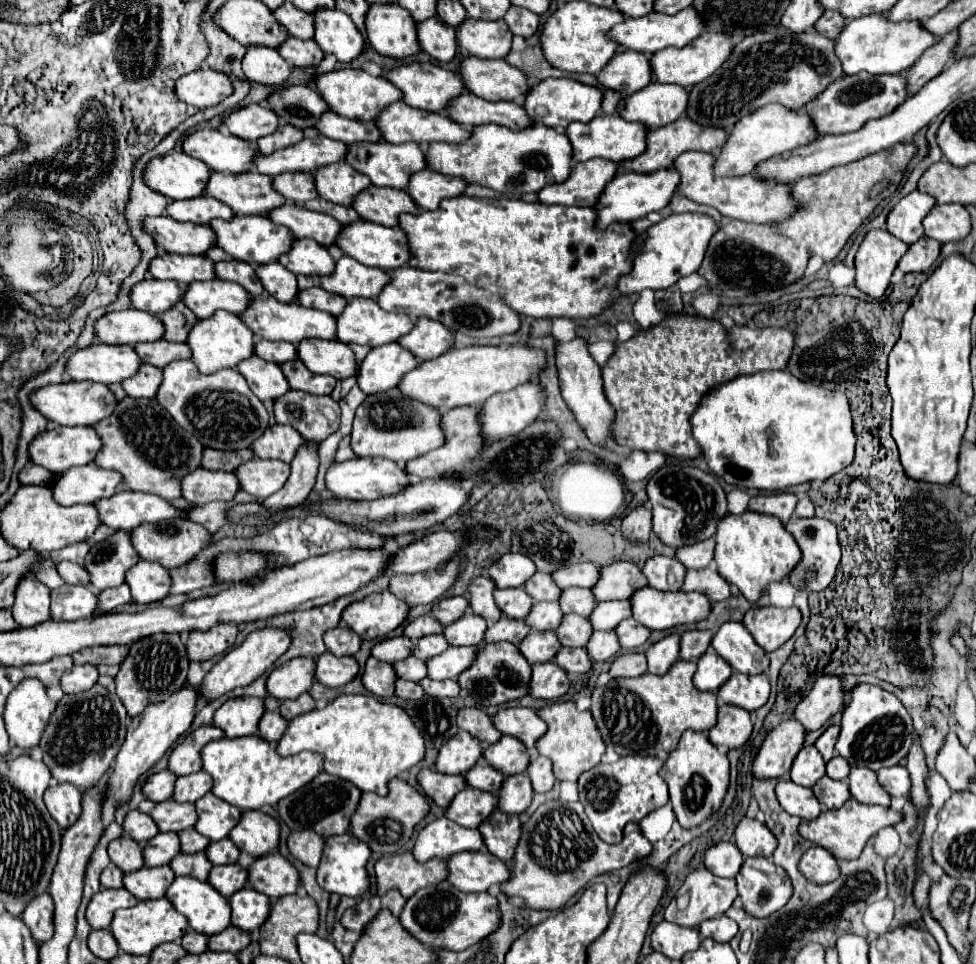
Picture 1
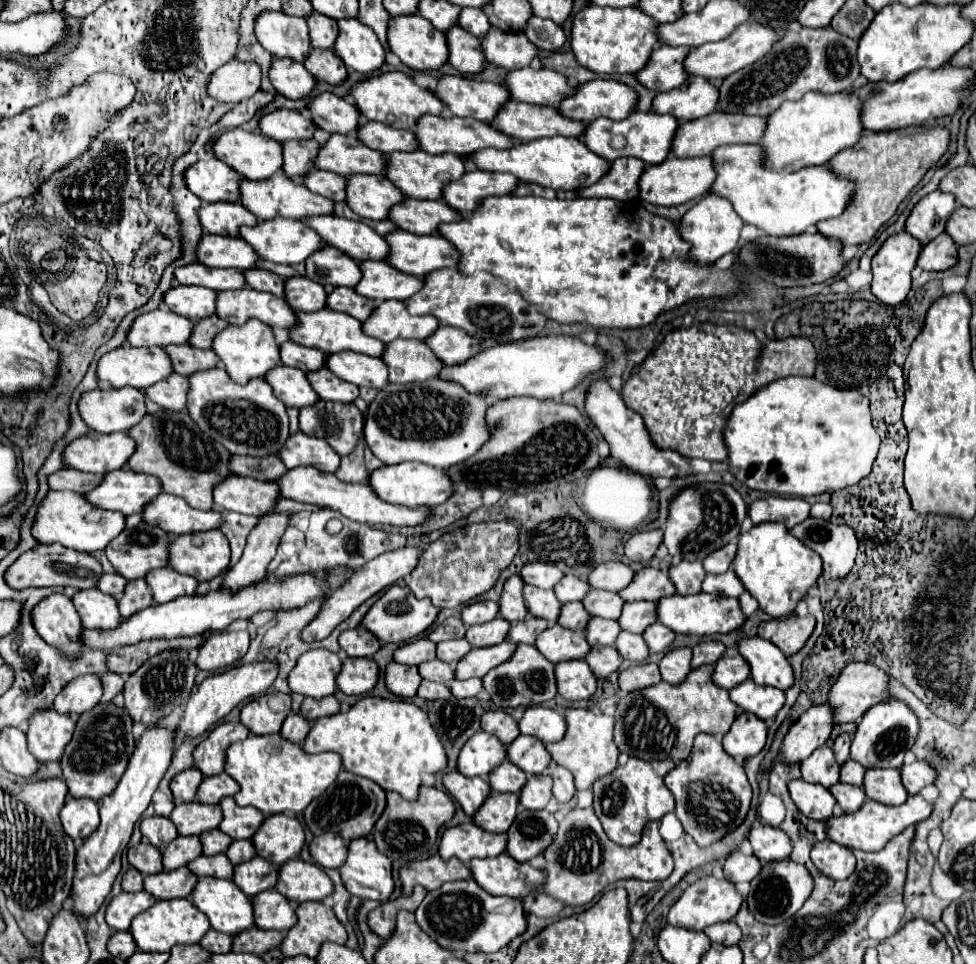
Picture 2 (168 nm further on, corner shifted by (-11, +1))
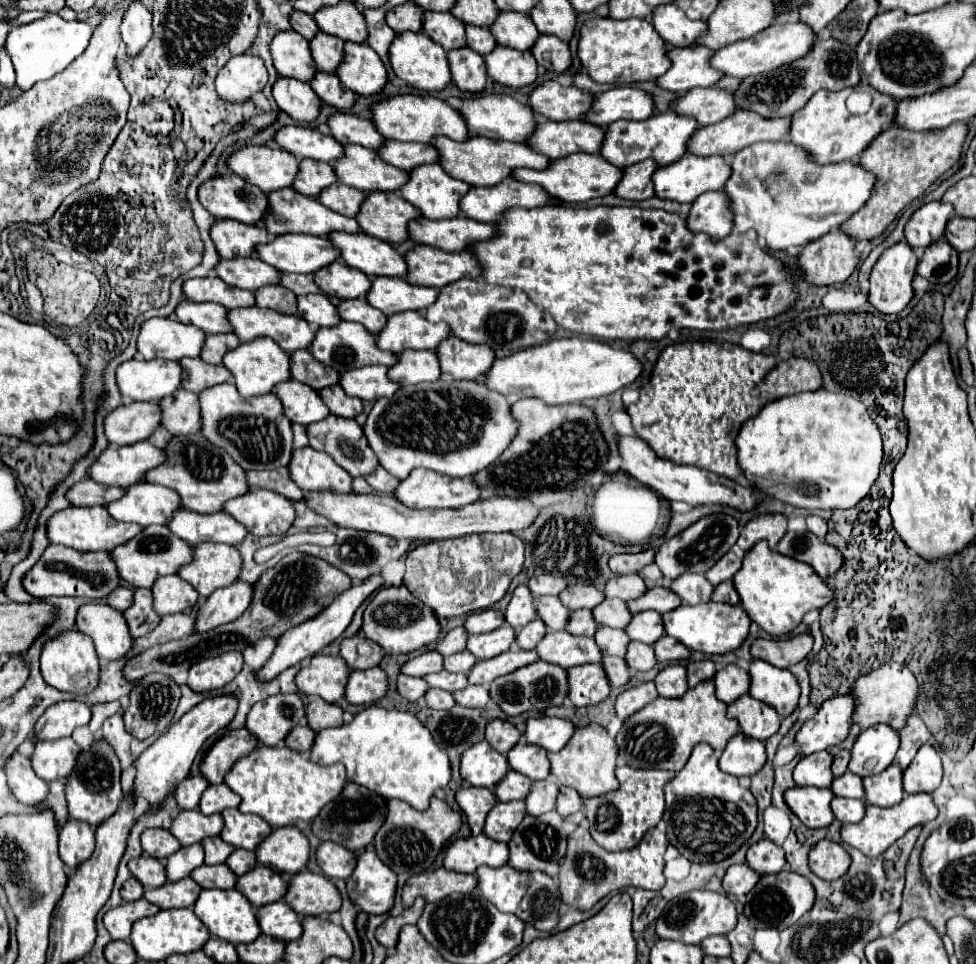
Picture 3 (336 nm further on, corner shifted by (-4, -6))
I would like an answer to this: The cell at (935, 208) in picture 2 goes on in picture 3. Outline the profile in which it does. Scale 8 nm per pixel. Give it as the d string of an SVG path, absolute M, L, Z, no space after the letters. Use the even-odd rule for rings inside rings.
M929 202L921 206L905 224L905 240L911 248L927 248L931 242L937 242L947 226L947 220L953 216L953 206L943 202Z

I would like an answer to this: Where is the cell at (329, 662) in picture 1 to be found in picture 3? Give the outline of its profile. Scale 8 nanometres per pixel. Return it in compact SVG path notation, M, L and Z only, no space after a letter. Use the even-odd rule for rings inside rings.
M381 668L353 670L347 680L345 698L351 704L371 704L387 692L387 674Z

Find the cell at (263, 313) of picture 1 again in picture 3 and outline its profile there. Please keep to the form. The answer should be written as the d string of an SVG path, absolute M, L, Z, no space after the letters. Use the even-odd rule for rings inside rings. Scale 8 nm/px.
M345 320L331 328L319 328L309 346L309 352L313 354L313 358L323 362L325 366L337 368L339 372L347 372L347 370L355 370L355 368L363 368L363 366L371 366L371 364L381 364L381 366L389 368L397 360L397 356L393 352L377 350L375 336L369 334L361 324L345 322Z

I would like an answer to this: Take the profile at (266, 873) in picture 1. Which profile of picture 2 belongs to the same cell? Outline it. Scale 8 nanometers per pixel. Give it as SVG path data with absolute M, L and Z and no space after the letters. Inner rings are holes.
M292 859L280 867L276 891L286 895L292 903L300 905L306 901L322 901L334 893L330 877L314 863Z

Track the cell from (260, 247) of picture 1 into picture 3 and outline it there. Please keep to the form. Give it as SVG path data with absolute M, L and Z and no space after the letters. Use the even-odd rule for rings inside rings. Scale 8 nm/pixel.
M281 234L267 244L259 244L255 254L279 272L313 274L319 268L341 260L339 252L325 236Z

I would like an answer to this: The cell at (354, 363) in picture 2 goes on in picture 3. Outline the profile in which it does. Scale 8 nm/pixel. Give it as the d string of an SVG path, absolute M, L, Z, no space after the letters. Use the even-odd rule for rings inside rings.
M365 366L361 370L343 372L339 384L349 396L357 396L361 400L387 398L399 388L387 378L387 366Z

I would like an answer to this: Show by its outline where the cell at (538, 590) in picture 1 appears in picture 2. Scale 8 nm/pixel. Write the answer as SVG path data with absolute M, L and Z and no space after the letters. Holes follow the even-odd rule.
M564 575L562 581L554 587L554 593L560 603L568 603L568 601L582 601L588 589L590 589L588 581L574 575Z

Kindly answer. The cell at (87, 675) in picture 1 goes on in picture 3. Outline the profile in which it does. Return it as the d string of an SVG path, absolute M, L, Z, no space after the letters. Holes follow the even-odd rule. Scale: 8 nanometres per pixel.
M63 700L53 704L35 726L35 740L55 740L71 736L77 726L85 726L91 720L91 706L81 700Z

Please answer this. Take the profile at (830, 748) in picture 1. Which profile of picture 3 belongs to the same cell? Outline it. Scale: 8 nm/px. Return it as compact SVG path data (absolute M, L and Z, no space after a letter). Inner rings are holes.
M839 750L835 756L833 756L833 764L831 764L831 770L833 770L833 776L841 776L845 770L847 770L847 762L849 762L849 750Z

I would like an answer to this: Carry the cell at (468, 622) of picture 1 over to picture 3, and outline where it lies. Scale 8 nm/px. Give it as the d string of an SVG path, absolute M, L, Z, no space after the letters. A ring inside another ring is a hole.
M503 624L501 628L485 634L469 634L467 638L467 650L477 656L479 660L493 658L497 654L503 654L511 648L515 638L515 630L509 624Z

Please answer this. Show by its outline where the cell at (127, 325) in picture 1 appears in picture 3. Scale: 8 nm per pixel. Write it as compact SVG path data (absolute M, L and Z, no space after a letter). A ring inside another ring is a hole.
M149 318L141 324L137 352L145 360L181 360L185 356L197 358L203 340L205 332L191 324L183 324L171 318Z

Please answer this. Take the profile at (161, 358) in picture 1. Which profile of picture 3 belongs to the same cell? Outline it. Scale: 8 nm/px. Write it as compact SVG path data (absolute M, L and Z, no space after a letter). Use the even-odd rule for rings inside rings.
M181 358L179 364L183 368L181 386L195 394L199 394L201 390L205 390L209 386L221 384L221 382L233 382L233 376L221 364L217 364L217 366L205 364L199 358Z

